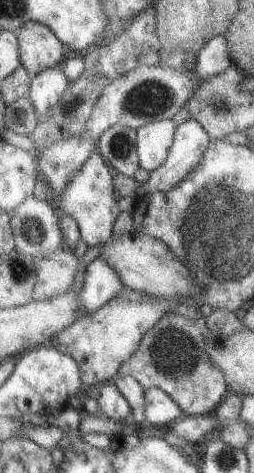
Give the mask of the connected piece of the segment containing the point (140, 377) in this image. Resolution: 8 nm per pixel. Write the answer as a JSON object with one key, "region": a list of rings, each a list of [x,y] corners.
{"region":[[[166,313],[151,329],[145,331],[135,351],[121,363],[117,373],[134,379],[143,388],[157,388],[187,416],[213,413],[215,406],[227,394],[228,389],[217,367],[213,367],[205,353],[205,318],[187,319],[181,315]]]}

